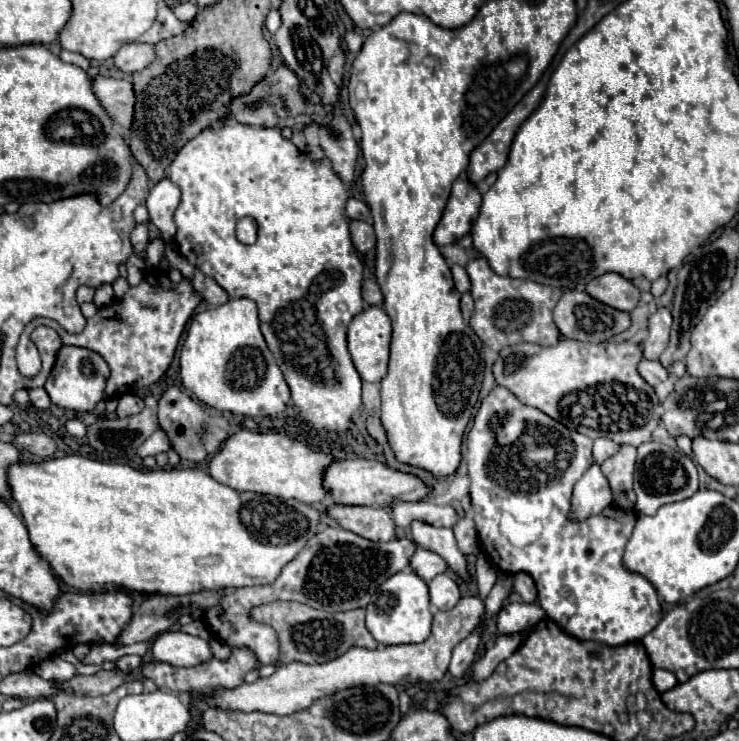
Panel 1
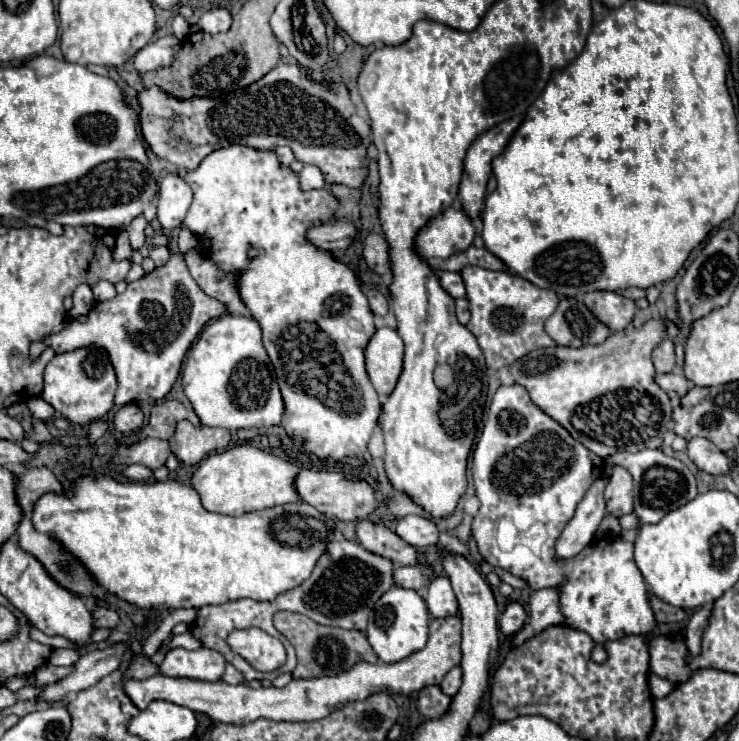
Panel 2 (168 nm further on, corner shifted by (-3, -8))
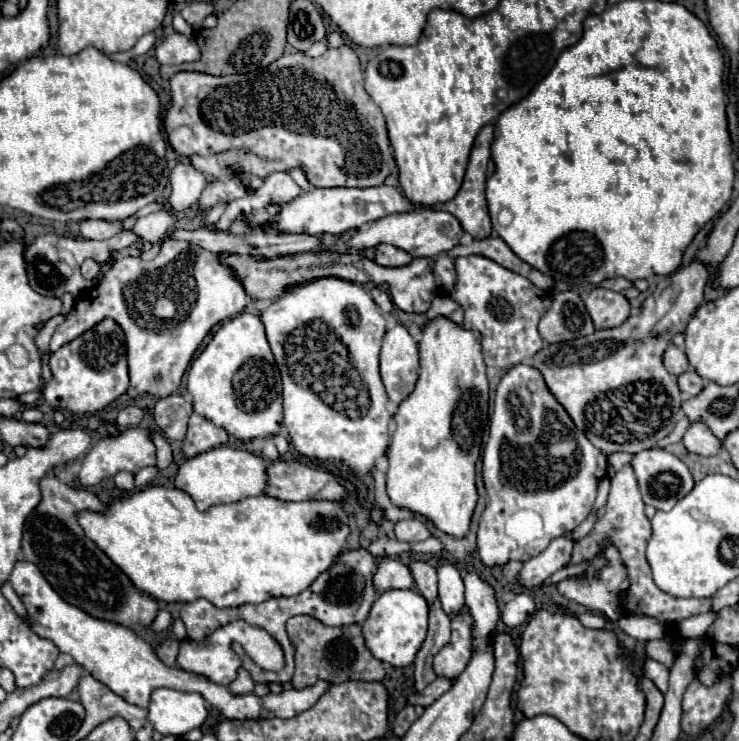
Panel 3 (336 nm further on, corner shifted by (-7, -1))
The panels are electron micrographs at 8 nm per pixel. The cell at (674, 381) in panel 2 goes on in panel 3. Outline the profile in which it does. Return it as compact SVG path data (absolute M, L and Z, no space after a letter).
M687 371L687 373L683 373L681 377L679 377L679 389L683 391L683 393L689 393L689 395L697 395L697 393L701 393L701 389L705 387L705 379L703 377L699 377L695 371Z

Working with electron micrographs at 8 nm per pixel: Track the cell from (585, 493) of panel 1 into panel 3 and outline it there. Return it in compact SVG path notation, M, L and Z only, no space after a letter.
M563 535L559 539L553 539L545 551L541 551L537 557L531 557L523 563L523 569L519 571L513 585L531 589L535 585L541 585L545 579L549 579L553 573L563 569L573 553L573 541L571 535Z

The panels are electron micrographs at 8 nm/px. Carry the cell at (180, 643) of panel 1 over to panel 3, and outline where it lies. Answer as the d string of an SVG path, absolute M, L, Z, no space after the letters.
M213 637L213 641L201 643L185 639L179 649L179 667L229 687L241 669L241 659L233 653L231 643L231 637Z

